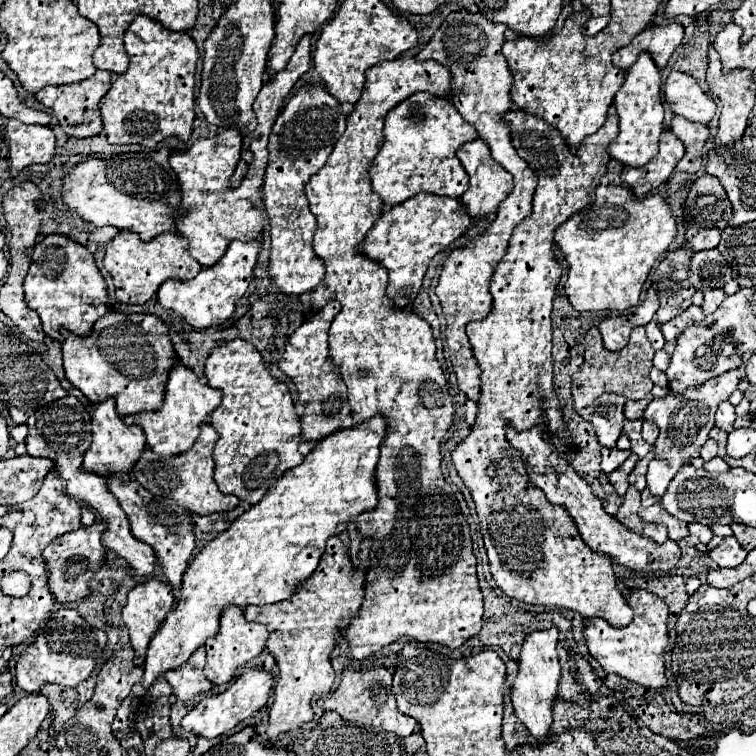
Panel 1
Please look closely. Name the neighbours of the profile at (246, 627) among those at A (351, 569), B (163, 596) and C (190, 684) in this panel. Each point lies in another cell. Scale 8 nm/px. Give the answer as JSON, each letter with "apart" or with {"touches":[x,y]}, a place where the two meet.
{"A":{"touches":[257,622]},"B":"apart","C":{"touches":[204,666]}}

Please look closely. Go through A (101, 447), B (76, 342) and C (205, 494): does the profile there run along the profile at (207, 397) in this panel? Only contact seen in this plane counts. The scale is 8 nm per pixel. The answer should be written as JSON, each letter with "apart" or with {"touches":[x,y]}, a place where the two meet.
{"A":{"touches":[138,425]},"B":{"touches":[163,395]},"C":{"touches":[183,451]}}

